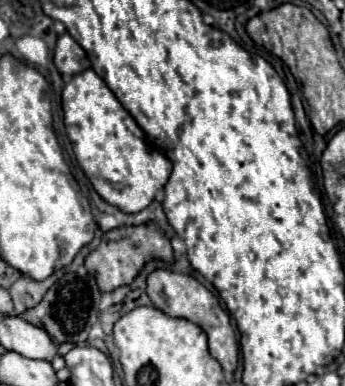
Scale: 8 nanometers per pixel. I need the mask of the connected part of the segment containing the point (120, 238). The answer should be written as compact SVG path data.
M154 224L124 226L124 228L112 230L112 232L106 232L102 236L100 246L86 258L86 270L90 276L96 278L100 292L112 292L120 286L132 284L134 278L140 274L140 270L146 266L146 262L156 260L156 258L160 258L168 264L174 260L170 240L166 236L162 236Z

